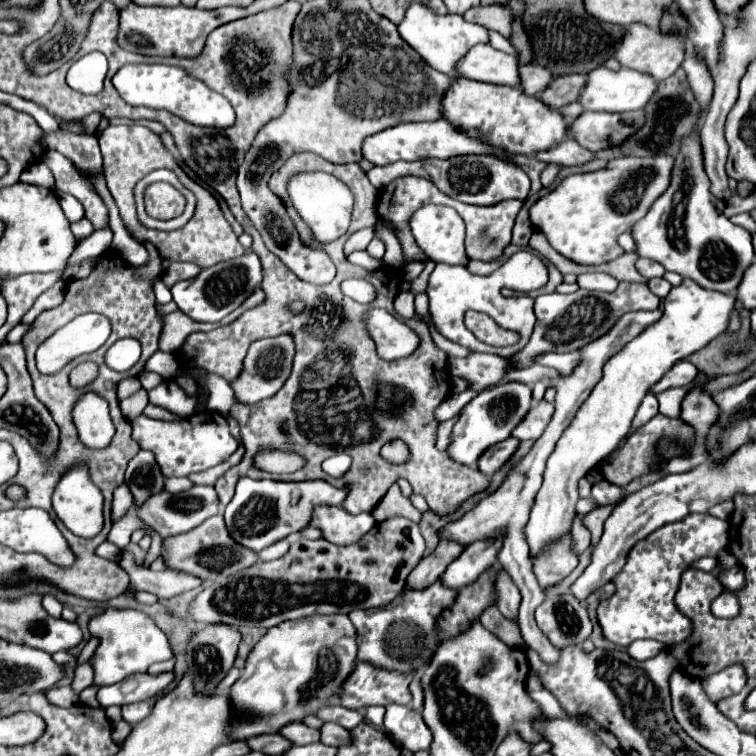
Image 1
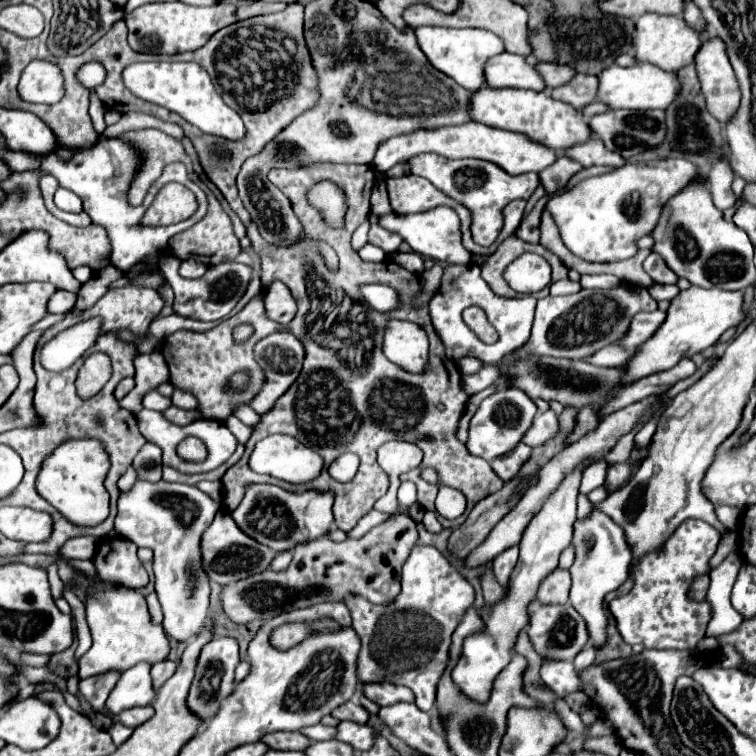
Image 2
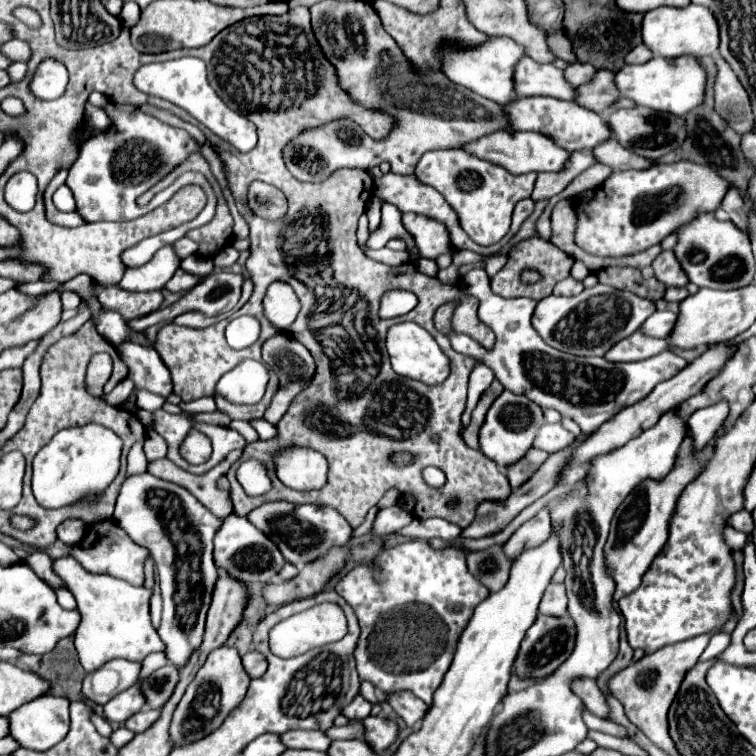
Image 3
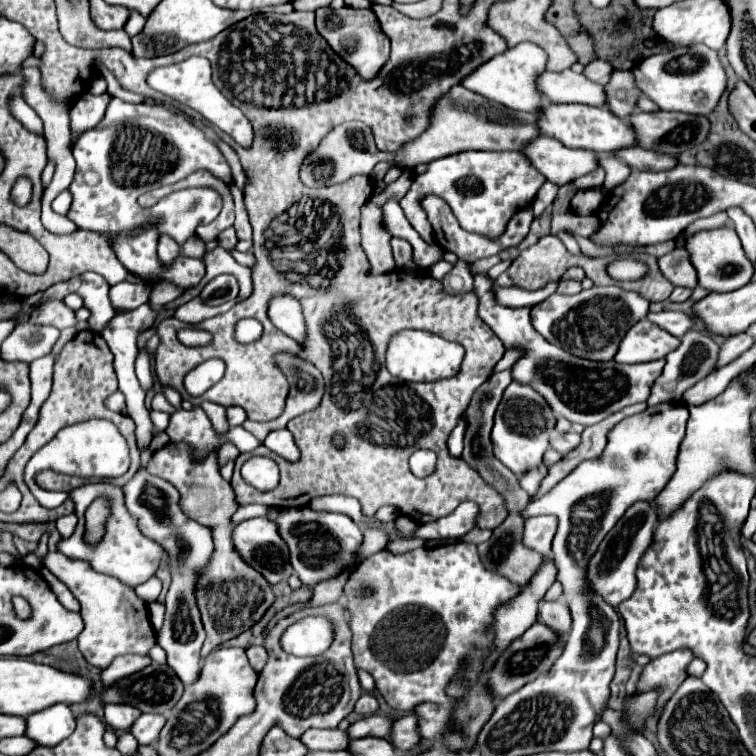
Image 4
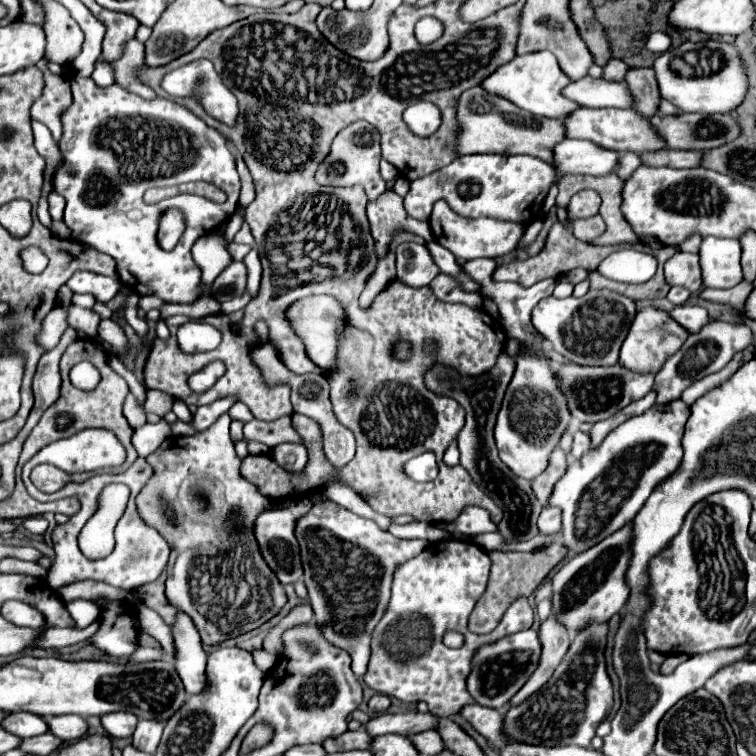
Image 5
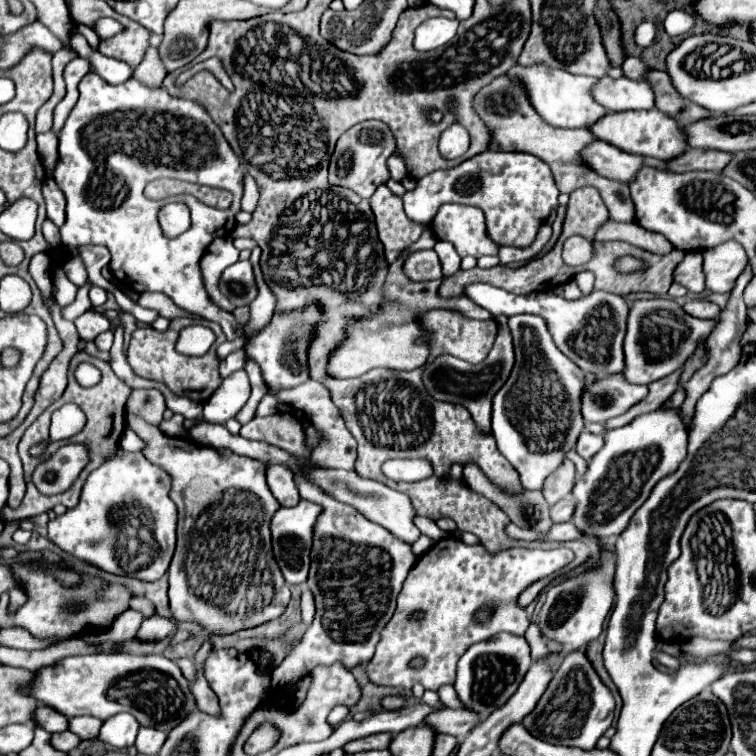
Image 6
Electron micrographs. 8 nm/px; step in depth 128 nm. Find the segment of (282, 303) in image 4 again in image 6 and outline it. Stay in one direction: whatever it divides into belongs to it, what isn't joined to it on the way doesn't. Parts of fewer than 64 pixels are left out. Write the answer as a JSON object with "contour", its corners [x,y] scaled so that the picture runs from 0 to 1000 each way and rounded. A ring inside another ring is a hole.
{"contour":[[[571,304],[561,307],[553,319],[548,320],[537,328],[526,344],[521,349],[516,349],[513,354],[513,365],[505,381],[508,389],[508,402],[503,402],[503,407],[497,413],[492,413],[492,418],[476,418],[476,421],[466,421],[460,423],[460,442],[458,450],[452,455],[447,455],[437,471],[434,471],[434,495],[442,500],[471,500],[497,484],[508,484],[508,487],[519,487],[519,489],[548,489],[556,487],[563,474],[566,474],[566,455],[553,455],[550,447],[558,444],[550,418],[556,413],[571,410],[571,407],[595,407],[603,413],[611,413],[622,421],[632,421],[632,423],[646,423],[653,421],[648,418],[640,407],[635,407],[632,402],[627,402],[619,392],[595,392],[587,394],[579,389],[585,370],[571,370],[571,373],[558,373],[558,376],[548,376],[537,368],[537,362],[532,360],[532,347],[537,344],[540,336],[545,331],[573,329],[578,317]]]}

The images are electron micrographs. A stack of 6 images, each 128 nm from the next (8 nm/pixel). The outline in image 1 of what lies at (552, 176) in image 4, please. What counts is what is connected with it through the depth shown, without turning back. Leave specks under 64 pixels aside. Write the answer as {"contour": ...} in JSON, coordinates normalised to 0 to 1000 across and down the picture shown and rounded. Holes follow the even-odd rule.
{"contour":[[[582,156],[574,161],[534,161],[519,169],[511,169],[508,175],[492,177],[481,183],[479,188],[479,206],[489,212],[492,217],[516,217],[516,214],[537,213],[545,214],[558,209],[598,209],[606,204],[656,204],[669,209],[664,198],[656,198],[635,185],[624,185],[614,180],[608,172],[603,172],[593,159]]]}

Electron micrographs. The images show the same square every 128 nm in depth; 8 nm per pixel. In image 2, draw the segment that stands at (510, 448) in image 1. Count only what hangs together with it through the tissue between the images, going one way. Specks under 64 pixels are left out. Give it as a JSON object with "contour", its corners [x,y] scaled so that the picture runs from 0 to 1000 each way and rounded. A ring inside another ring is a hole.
{"contour":[[[688,585],[688,587],[685,587],[680,595],[675,595],[672,601],[667,601],[667,603],[651,608],[648,616],[651,616],[651,622],[653,622],[667,638],[672,638],[672,635],[688,622],[688,616],[701,606],[701,598],[704,598],[704,593]]]}

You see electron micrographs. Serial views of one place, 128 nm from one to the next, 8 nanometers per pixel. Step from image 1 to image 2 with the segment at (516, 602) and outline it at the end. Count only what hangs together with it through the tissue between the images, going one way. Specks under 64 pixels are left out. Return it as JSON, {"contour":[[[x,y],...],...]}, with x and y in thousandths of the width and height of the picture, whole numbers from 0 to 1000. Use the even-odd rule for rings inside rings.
{"contour":[[[677,722],[672,728],[667,728],[667,733],[661,733],[653,743],[651,743],[651,754],[653,754],[653,762],[656,767],[661,770],[661,775],[667,780],[672,780],[672,767],[675,767],[675,759],[683,749],[683,741],[685,741],[685,722]]]}

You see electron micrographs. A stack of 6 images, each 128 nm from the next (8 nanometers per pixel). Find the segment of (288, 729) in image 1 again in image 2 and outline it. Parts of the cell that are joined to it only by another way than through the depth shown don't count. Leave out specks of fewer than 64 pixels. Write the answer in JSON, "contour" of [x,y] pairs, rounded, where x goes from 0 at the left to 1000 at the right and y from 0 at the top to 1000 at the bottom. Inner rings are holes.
{"contour":[[[418,958],[418,960],[405,960],[405,963],[397,963],[397,971],[402,971],[407,979],[413,981],[421,981],[421,979],[439,979],[442,976],[442,963],[437,960],[426,960],[426,958]]]}

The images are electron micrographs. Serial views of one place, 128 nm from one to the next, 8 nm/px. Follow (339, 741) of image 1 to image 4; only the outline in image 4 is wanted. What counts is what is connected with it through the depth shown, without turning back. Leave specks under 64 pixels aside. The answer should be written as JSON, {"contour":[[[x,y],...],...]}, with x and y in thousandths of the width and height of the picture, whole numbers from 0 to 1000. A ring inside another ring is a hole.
{"contour":[[[537,944],[532,950],[524,950],[519,955],[519,966],[516,966],[513,979],[519,981],[519,987],[524,992],[540,992],[548,984],[553,984],[556,974],[553,974],[553,966],[550,966],[550,947]]]}

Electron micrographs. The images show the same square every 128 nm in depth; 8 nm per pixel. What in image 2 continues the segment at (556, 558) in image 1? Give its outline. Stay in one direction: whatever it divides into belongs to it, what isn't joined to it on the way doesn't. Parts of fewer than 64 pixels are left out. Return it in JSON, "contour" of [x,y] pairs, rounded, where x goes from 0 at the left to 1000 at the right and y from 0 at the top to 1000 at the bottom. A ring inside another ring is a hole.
{"contour":[[[746,751],[730,754],[712,778],[712,796],[714,799],[746,799],[751,796],[754,783],[754,757]]]}

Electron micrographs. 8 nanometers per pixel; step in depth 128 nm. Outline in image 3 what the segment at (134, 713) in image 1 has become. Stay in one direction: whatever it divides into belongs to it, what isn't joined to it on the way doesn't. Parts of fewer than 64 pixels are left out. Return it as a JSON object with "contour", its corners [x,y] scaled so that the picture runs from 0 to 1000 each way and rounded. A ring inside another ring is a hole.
{"contour":[[[190,937],[190,939],[180,942],[177,947],[172,947],[172,950],[164,955],[164,960],[167,960],[169,966],[175,966],[175,968],[190,968],[193,963],[201,960],[201,955],[209,952],[209,947],[212,947],[212,939],[196,939],[196,937]]]}

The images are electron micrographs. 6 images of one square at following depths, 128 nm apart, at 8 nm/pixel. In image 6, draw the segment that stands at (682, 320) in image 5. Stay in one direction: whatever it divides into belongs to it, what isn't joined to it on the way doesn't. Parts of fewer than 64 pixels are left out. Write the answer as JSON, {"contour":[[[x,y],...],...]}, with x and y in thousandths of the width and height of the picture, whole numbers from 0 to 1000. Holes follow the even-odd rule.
{"contour":[[[915,397],[915,399],[907,399],[902,407],[907,415],[926,421],[926,423],[944,423],[952,413],[952,407],[947,402],[934,399],[934,397]]]}

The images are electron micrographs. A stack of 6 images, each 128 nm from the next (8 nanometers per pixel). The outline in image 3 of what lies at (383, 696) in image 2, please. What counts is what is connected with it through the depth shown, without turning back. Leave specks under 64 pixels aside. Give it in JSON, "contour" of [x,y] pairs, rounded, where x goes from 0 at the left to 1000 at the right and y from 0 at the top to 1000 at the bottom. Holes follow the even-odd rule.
{"contour":[[[513,915],[508,918],[508,929],[513,929],[521,942],[540,958],[540,960],[548,960],[550,955],[556,955],[561,950],[561,942],[566,939],[566,934],[550,923],[545,915]]]}

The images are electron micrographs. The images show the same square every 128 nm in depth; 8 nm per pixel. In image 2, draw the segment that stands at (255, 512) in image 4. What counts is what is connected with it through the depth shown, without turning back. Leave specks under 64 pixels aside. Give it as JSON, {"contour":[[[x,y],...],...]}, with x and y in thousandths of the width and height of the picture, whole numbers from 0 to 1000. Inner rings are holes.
{"contour":[[[183,635],[172,651],[159,653],[156,659],[156,683],[153,683],[153,701],[175,714],[180,722],[196,722],[204,728],[204,762],[206,762],[206,786],[214,799],[217,810],[217,836],[233,847],[251,847],[262,839],[270,825],[272,807],[275,807],[275,788],[278,788],[278,767],[265,746],[265,709],[270,698],[283,688],[288,677],[288,664],[280,661],[275,653],[262,648],[259,643],[249,640],[228,640],[228,638],[190,638]]]}

